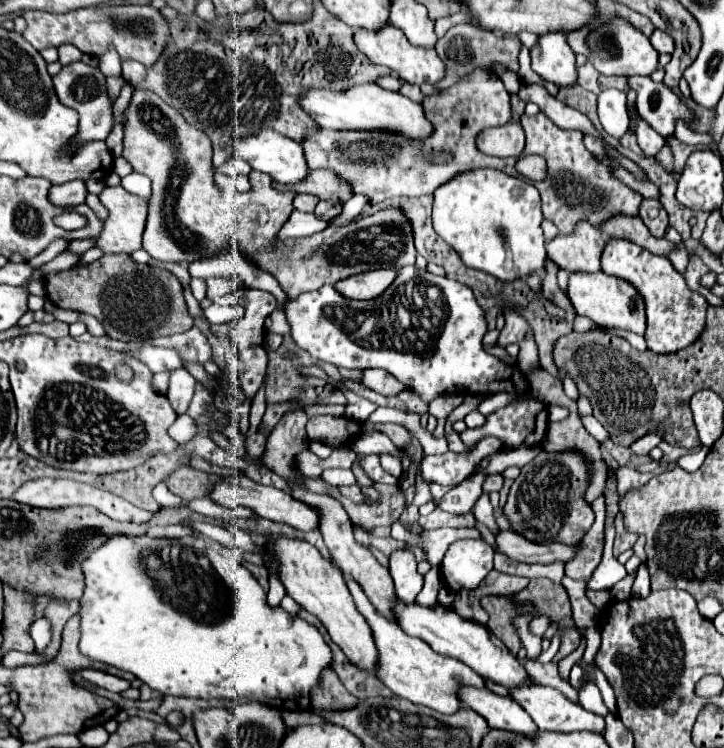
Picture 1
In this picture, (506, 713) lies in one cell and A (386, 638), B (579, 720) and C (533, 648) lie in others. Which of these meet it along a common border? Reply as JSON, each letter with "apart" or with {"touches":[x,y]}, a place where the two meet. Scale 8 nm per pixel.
{"A":{"touches":[466,684]},"B":{"touches":[525,711]},"C":"apart"}

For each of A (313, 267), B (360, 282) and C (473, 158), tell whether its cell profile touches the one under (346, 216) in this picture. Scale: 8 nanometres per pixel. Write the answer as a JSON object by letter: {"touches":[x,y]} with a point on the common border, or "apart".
{"A":{"touches":[342,226]},"B":"apart","C":{"touches":[362,194]}}

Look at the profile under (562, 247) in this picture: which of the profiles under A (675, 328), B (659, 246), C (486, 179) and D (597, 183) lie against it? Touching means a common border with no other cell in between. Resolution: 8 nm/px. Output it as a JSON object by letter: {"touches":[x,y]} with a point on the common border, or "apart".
{"A":{"touches":[600,254]},"B":{"touches":[601,232]},"C":{"touches":[545,249]},"D":{"touches":[577,223]}}

